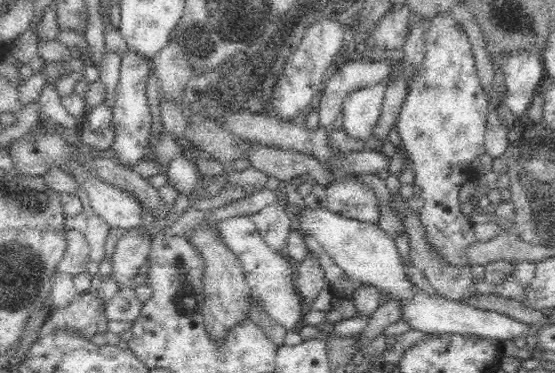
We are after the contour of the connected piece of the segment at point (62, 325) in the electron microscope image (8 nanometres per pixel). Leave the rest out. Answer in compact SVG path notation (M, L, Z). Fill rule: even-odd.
M89 290L83 294L78 293L68 308L51 311L49 329L76 333L88 340L96 334L105 334L108 331L105 306L97 292Z

